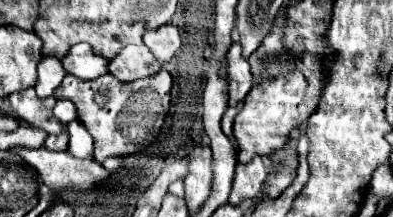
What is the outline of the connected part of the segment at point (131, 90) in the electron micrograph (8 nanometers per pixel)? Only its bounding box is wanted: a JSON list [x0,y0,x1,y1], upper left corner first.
[54,69,172,163]

